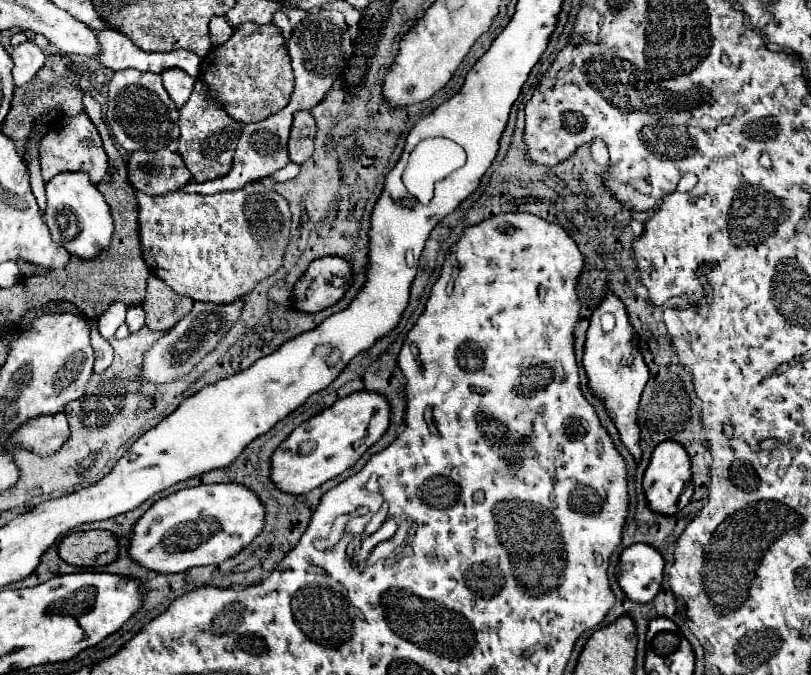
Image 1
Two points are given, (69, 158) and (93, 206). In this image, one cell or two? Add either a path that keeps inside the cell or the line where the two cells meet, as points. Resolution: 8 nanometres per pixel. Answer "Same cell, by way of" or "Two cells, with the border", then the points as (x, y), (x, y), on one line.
Two cells, with the border (45, 183), (48, 183), (50, 180), (52, 180), (54, 176), (57, 176), (62, 172), (85, 172), (91, 178), (91, 181), (93, 183), (97, 183)

